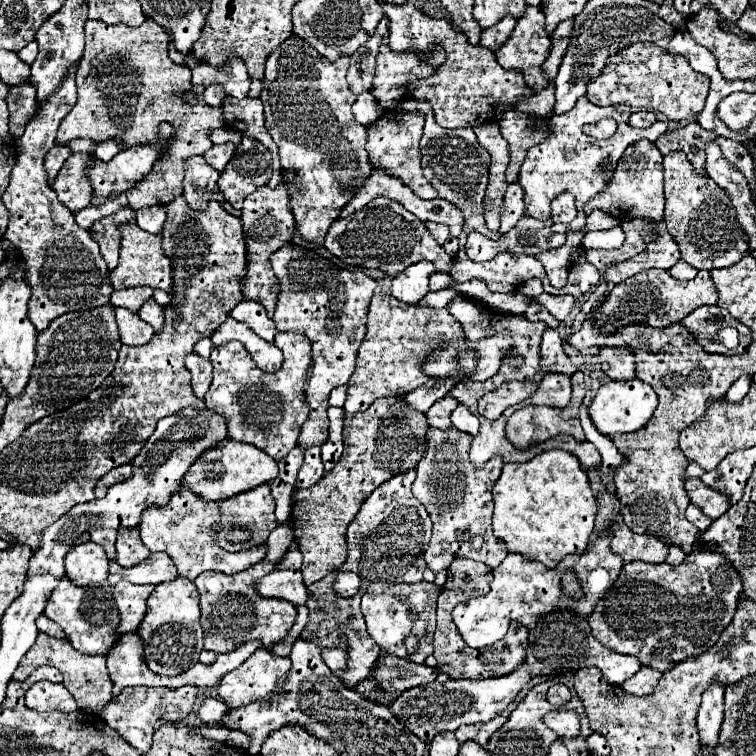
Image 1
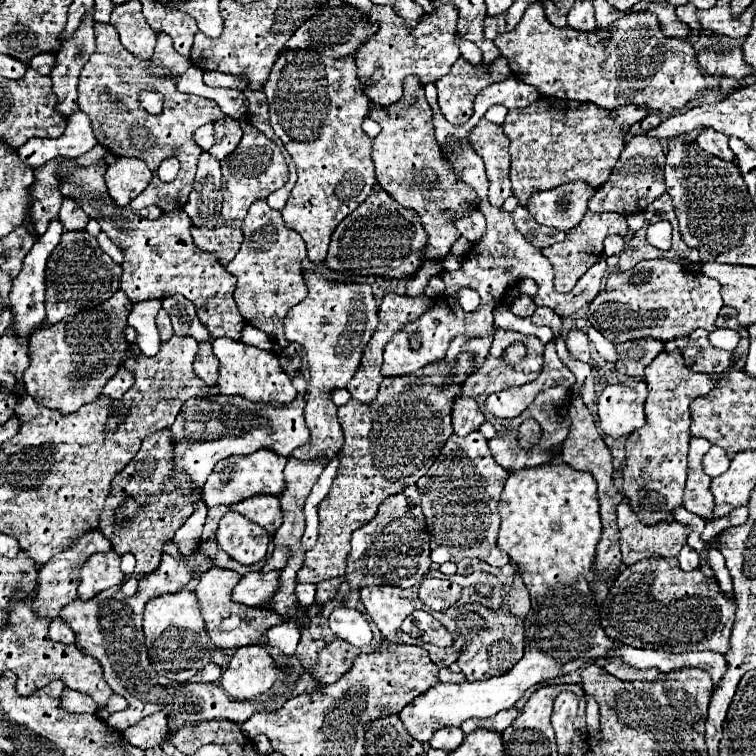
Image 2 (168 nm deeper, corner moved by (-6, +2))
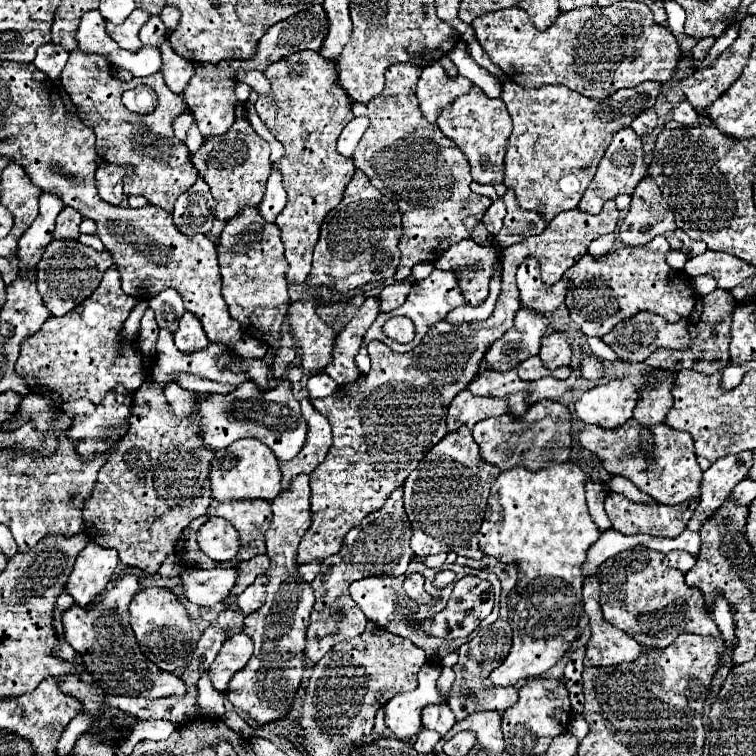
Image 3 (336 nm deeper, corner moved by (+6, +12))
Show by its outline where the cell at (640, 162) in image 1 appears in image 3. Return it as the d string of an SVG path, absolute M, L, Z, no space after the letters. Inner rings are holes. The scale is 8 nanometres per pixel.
M624 128L614 134L614 140L610 142L604 158L598 164L598 172L592 178L588 190L584 192L578 208L590 214L596 214L602 210L602 204L606 200L614 200L618 194L632 194L638 182L648 174L648 168L644 164L644 150L642 150L642 140L632 128Z

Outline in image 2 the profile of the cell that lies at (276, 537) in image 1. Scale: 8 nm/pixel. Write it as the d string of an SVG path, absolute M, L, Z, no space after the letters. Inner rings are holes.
M276 548L276 550L272 552L272 556L266 560L266 564L262 566L262 572L282 570L284 564L286 564L286 560L288 560L288 556L290 556L290 550L286 550L286 548Z

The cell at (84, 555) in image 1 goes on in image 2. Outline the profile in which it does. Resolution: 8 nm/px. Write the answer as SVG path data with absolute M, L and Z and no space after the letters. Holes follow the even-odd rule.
M110 550L106 554L94 554L82 566L82 580L78 586L78 598L90 600L102 590L118 586L124 582L124 574L120 570L120 556Z

